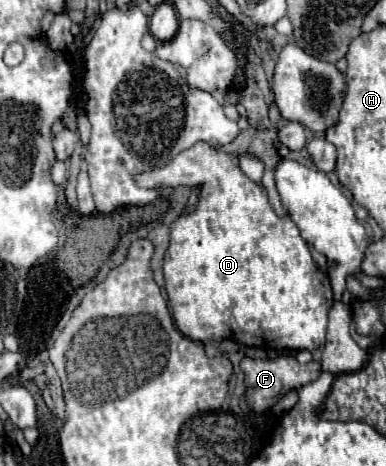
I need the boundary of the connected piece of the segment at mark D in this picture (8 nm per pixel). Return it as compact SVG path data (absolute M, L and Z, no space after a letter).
M199 141L195 143L191 149L185 149L181 151L177 157L173 157L167 165L163 167L157 167L157 169L149 169L149 171L143 171L139 175L135 175L135 183L139 187L145 187L145 189L161 189L161 187L191 187L193 191L195 189L201 189L199 191L199 203L197 207L187 213L187 215L179 215L171 227L169 227L169 247L165 251L165 259L163 259L163 277L165 277L165 291L169 295L169 307L171 307L171 313L173 313L173 319L175 319L175 325L177 329L193 339L193 341L209 341L209 339L233 339L241 345L249 345L249 347L263 347L265 349L276 350L307 350L315 351L317 347L325 345L325 331L327 331L327 315L329 315L329 309L333 305L333 293L331 293L331 283L329 283L329 277L315 265L313 257L311 257L311 251L309 251L309 245L307 241L301 237L301 231L299 227L295 225L295 221L291 219L289 213L285 213L283 217L279 217L271 203L269 203L269 197L267 197L267 191L263 185L257 185L255 181L251 181L243 171L241 167L237 165L237 159L219 149L219 147L213 147L205 141Z

